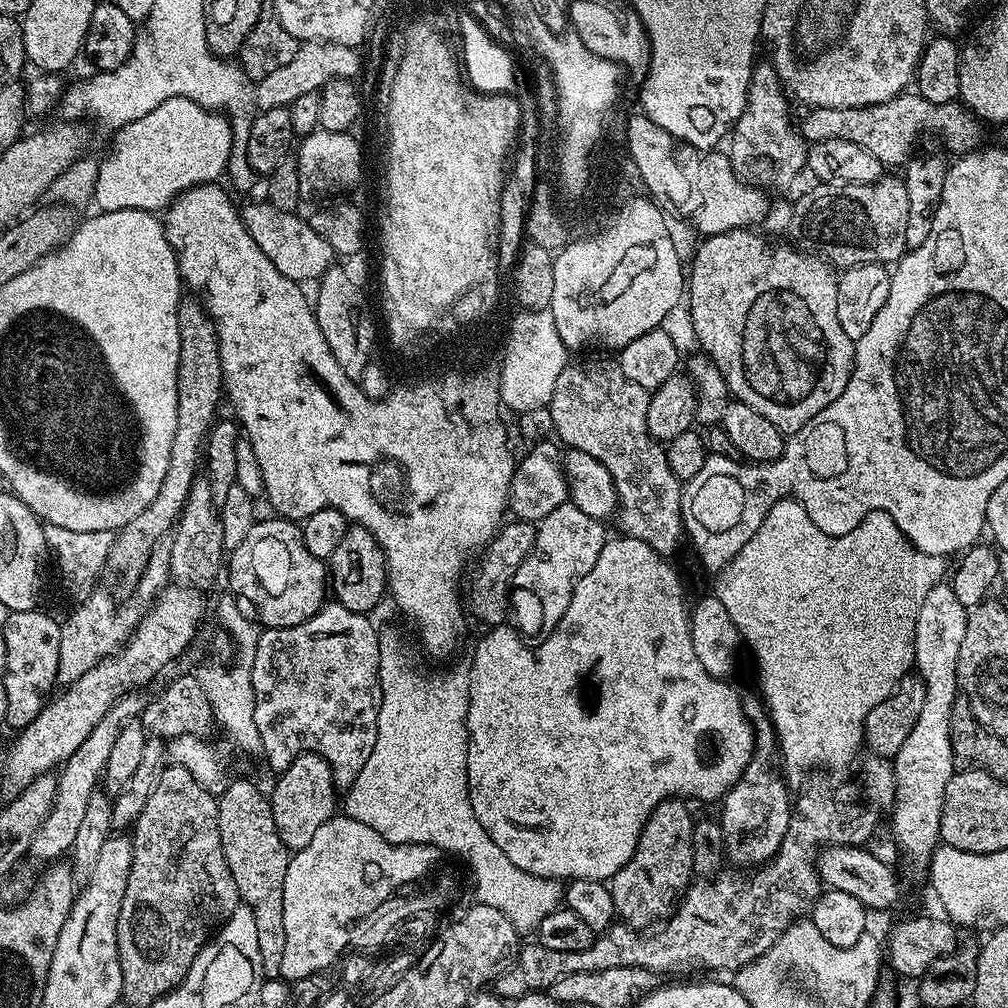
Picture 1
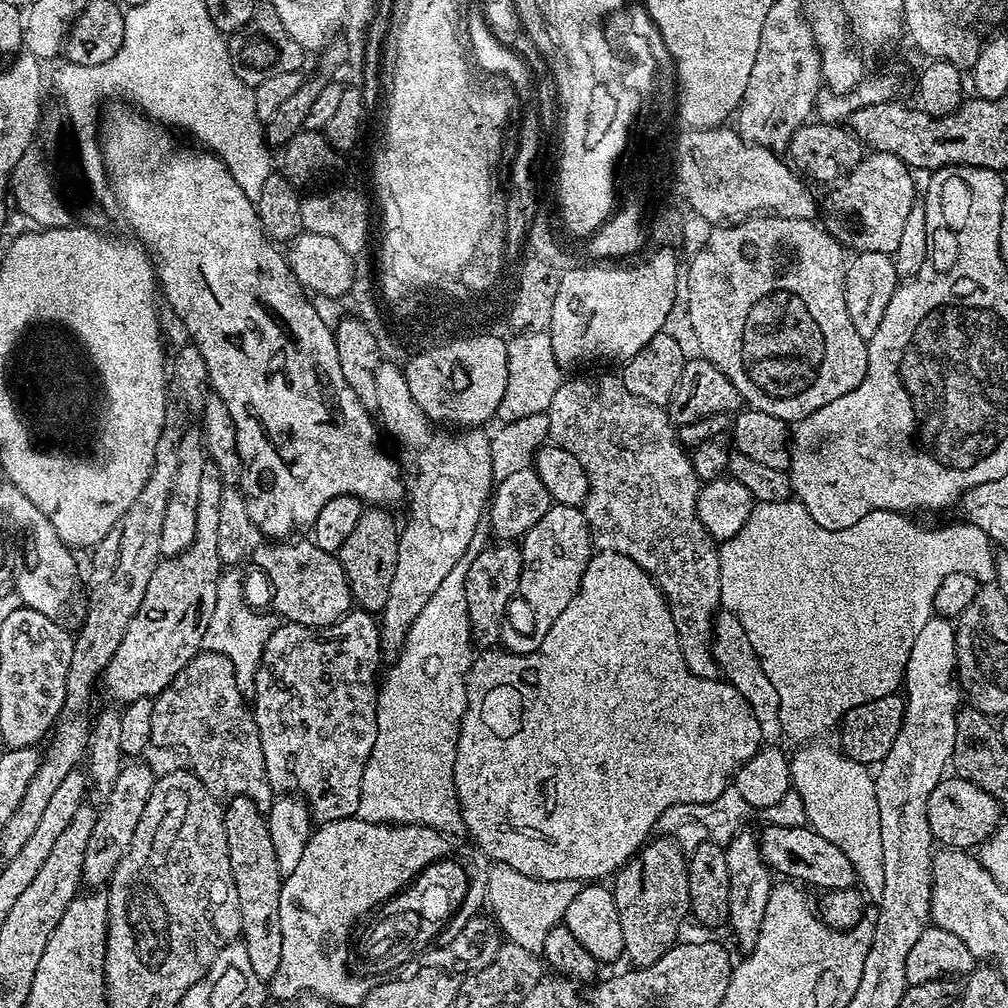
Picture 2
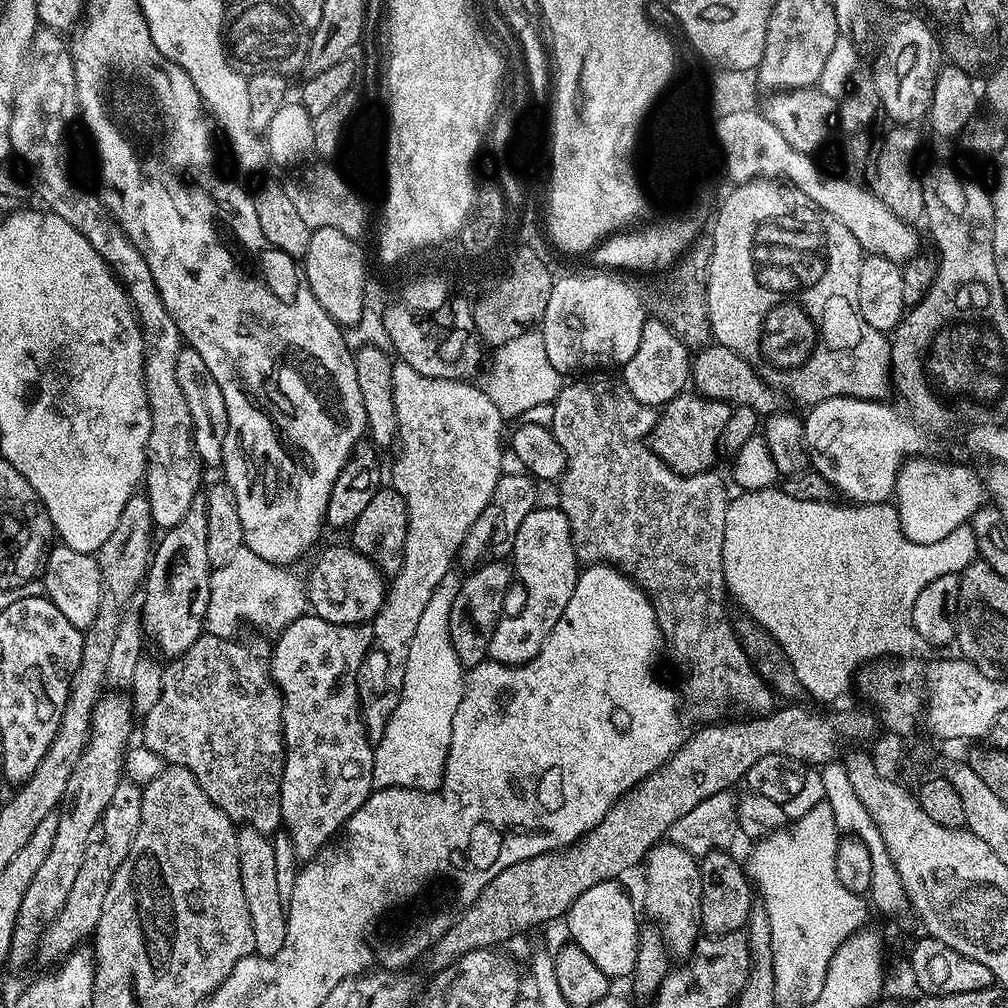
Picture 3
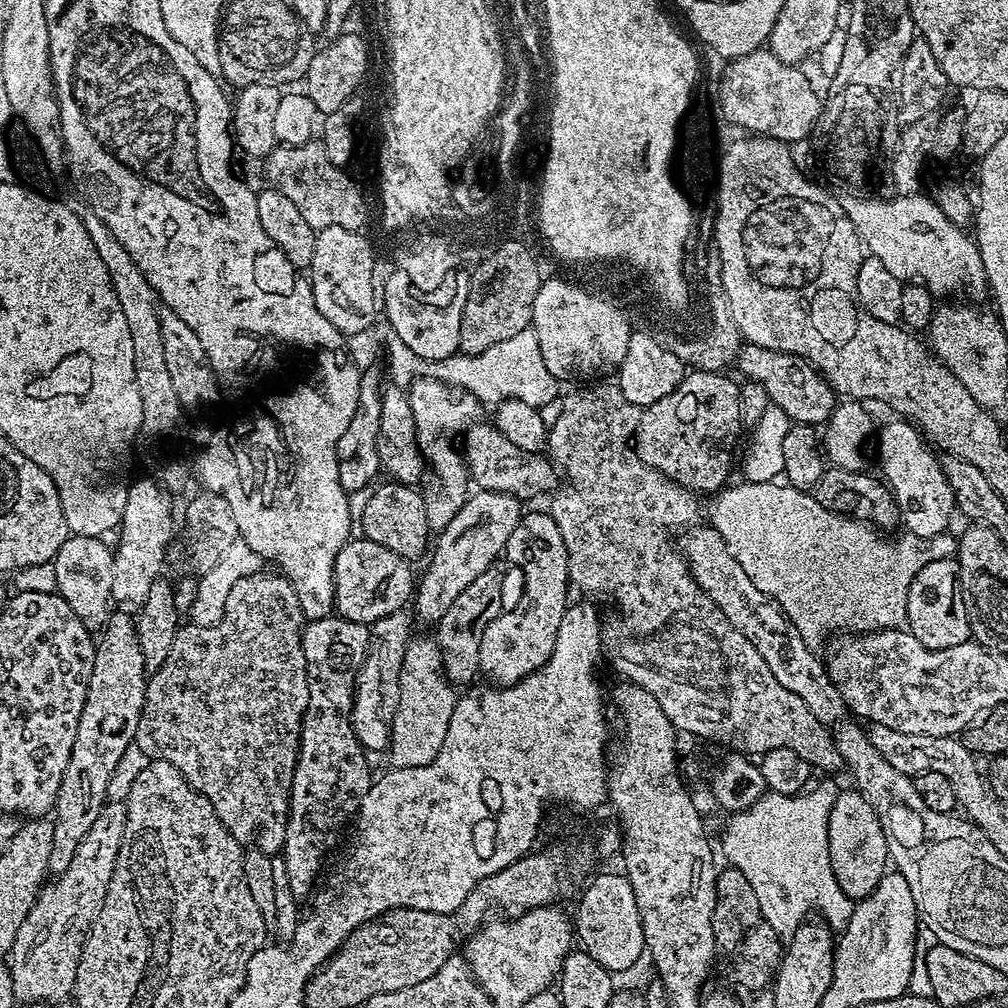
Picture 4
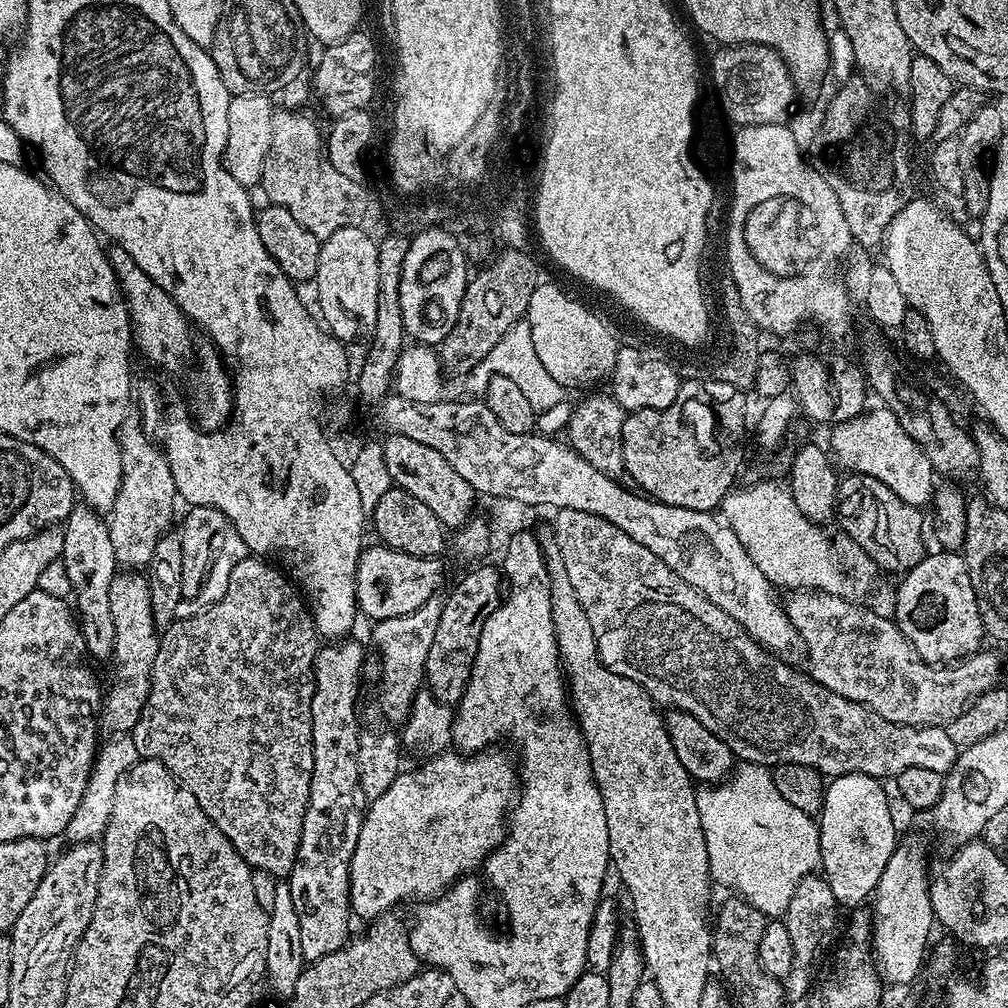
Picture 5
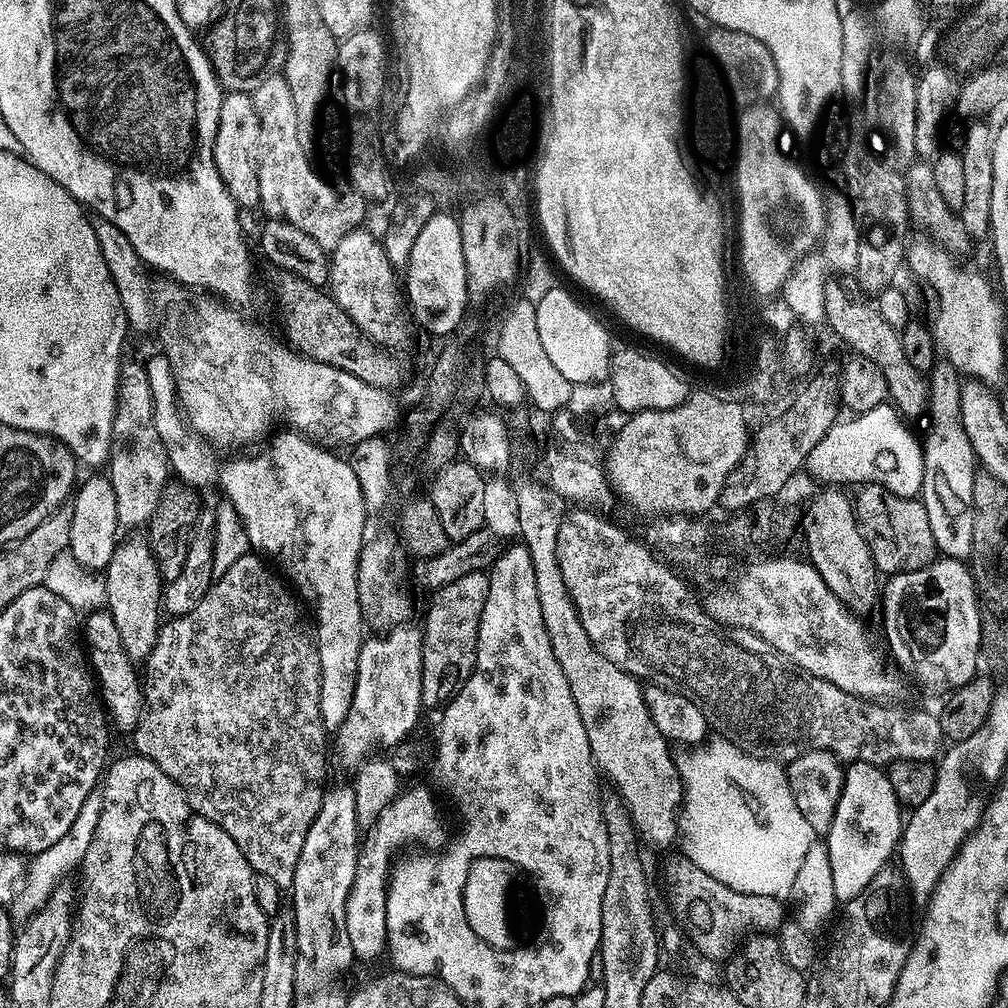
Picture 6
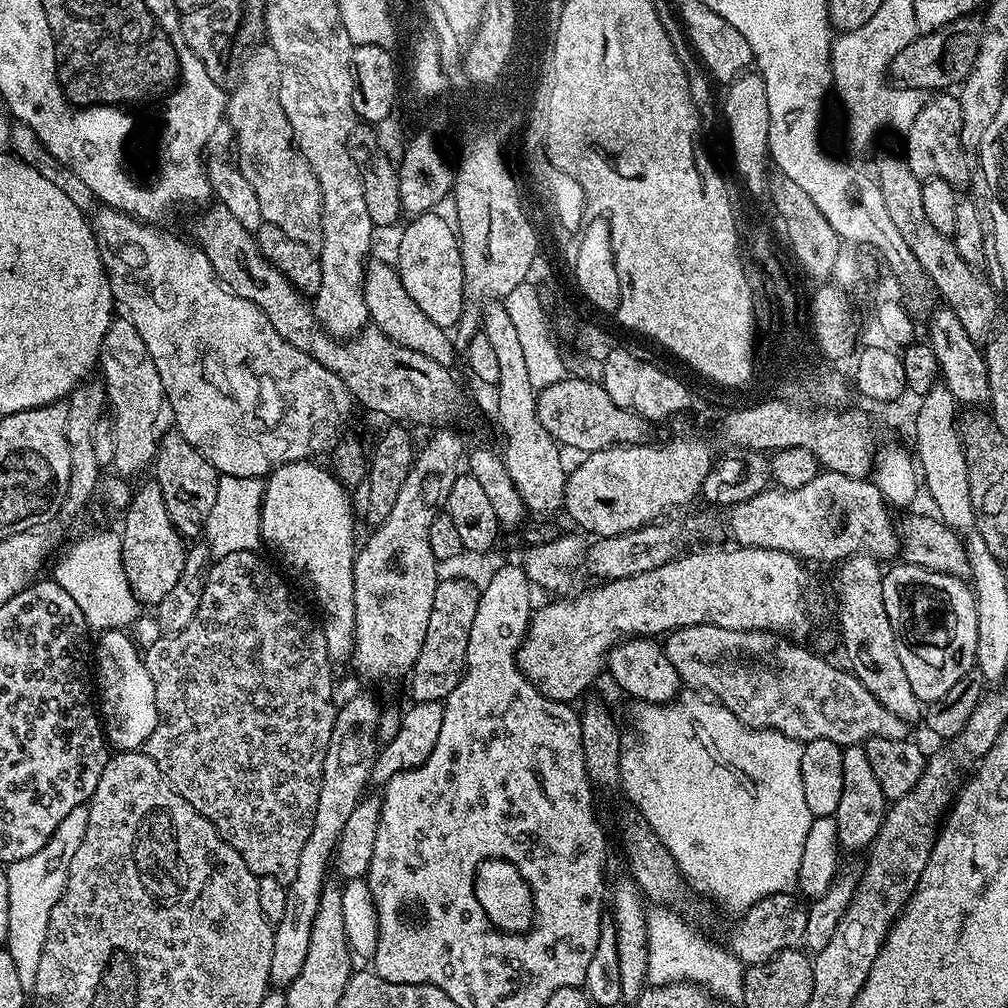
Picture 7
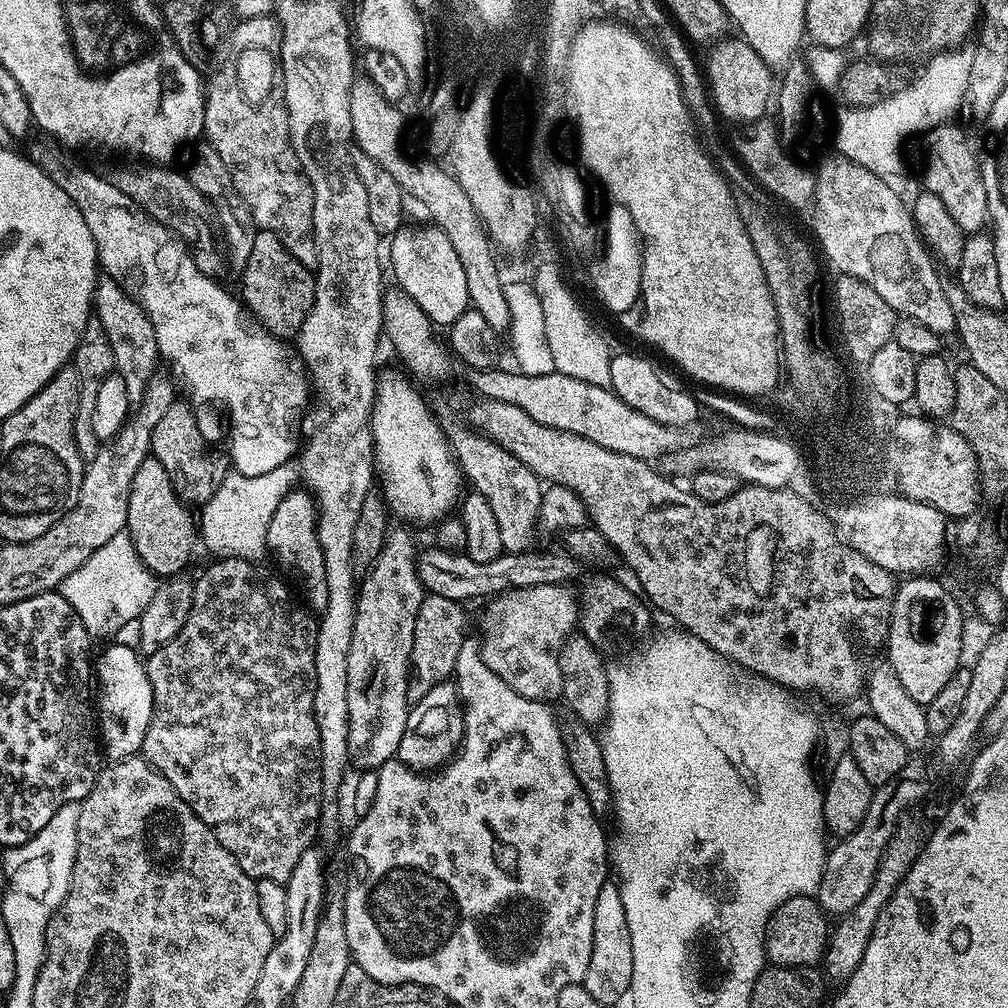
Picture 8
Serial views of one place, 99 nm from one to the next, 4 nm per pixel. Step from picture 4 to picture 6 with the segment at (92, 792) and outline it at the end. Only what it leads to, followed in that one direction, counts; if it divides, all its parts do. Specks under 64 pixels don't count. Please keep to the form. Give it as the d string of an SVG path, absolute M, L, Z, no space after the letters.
M144 538L121 539L107 564L104 584L106 608L114 618L114 626L118 626L126 654L134 662L147 661L156 645L162 623L162 575L151 543Z

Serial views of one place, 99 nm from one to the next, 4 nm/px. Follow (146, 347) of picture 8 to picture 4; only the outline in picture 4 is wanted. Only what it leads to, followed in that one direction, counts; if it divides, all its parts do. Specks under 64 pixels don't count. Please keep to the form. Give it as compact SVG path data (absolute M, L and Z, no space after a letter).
M142 478L129 485L126 508L118 529L118 546L115 545L112 558L111 594L113 601L121 607L136 610L144 604L150 592L150 586L161 577L162 566L166 558L166 550L172 540L174 532L174 518L172 506L166 501L165 489L153 478Z

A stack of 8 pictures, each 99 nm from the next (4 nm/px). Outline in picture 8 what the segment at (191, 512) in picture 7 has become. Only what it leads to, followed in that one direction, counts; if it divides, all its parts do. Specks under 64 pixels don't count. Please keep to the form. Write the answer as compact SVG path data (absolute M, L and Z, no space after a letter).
M175 402L166 410L166 414L154 426L151 455L162 462L166 474L170 478L170 486L174 486L174 494L185 506L202 506L222 486L226 475L226 460L223 455L215 456L208 452L204 445L204 432L196 421L196 416L181 402Z

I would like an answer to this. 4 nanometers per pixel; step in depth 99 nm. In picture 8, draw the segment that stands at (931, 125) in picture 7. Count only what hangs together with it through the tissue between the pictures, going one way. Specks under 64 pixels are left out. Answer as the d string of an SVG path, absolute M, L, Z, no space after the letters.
M956 122L933 125L928 128L924 140L923 191L938 194L948 213L965 234L979 232L989 223L986 186L982 175L982 160L972 149L968 136Z

